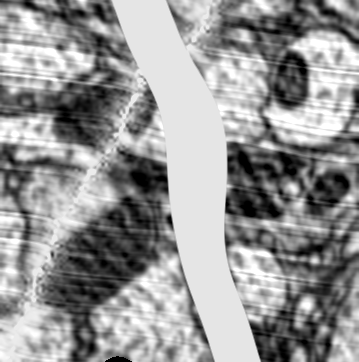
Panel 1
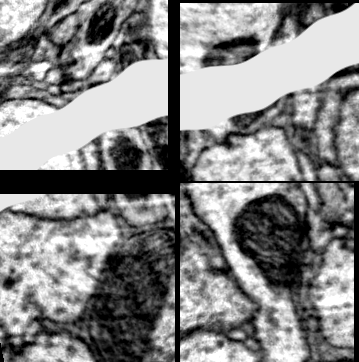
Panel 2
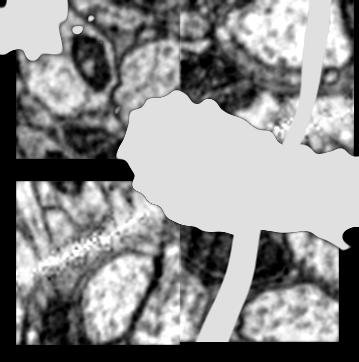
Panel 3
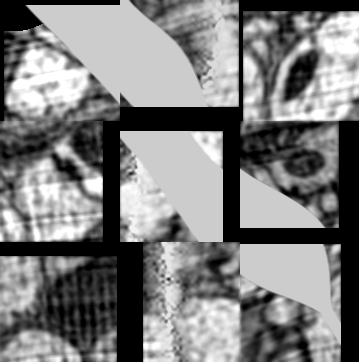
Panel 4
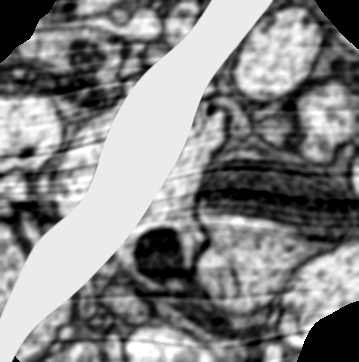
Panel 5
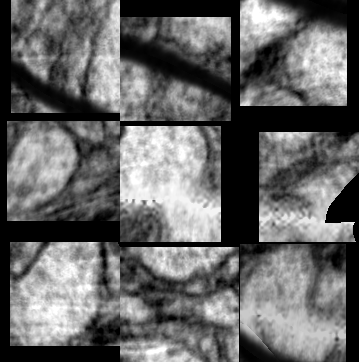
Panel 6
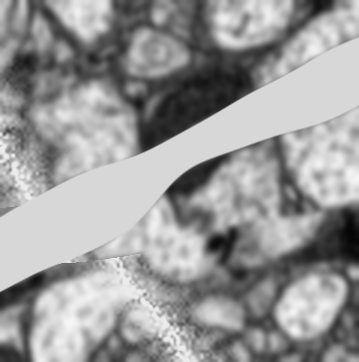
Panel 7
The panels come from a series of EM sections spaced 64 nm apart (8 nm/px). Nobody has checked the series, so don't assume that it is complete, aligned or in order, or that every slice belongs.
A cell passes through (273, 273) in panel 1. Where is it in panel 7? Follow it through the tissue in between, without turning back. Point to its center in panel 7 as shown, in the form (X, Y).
(82, 0)

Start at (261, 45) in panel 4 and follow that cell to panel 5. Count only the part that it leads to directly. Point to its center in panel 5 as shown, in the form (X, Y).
(43, 183)

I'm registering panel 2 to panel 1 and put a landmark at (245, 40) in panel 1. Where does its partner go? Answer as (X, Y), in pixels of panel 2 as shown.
(302, 140)

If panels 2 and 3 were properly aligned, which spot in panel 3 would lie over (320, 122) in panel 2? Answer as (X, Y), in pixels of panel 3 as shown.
(131, 2)

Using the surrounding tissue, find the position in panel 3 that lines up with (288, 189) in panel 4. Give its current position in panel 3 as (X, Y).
(95, 210)

